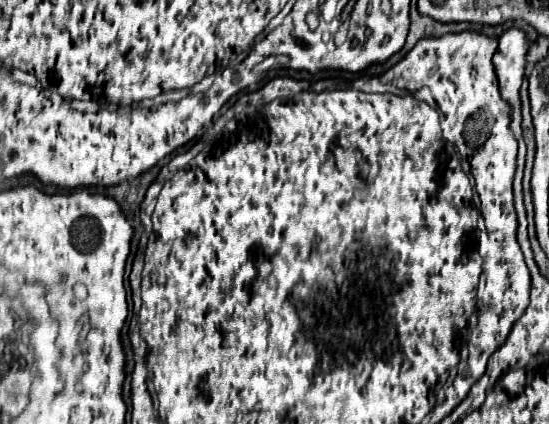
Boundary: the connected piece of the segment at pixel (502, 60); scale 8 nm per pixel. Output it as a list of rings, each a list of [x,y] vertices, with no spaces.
[[[509,28],[499,38],[499,46],[493,56],[495,74],[499,80],[499,92],[501,92],[501,98],[507,104],[511,104],[511,124],[513,124],[511,128],[517,138],[521,138],[521,132],[519,132],[519,122],[521,122],[519,88],[521,88],[523,70],[525,70],[525,52],[527,52],[525,32],[517,30],[517,28]]]

